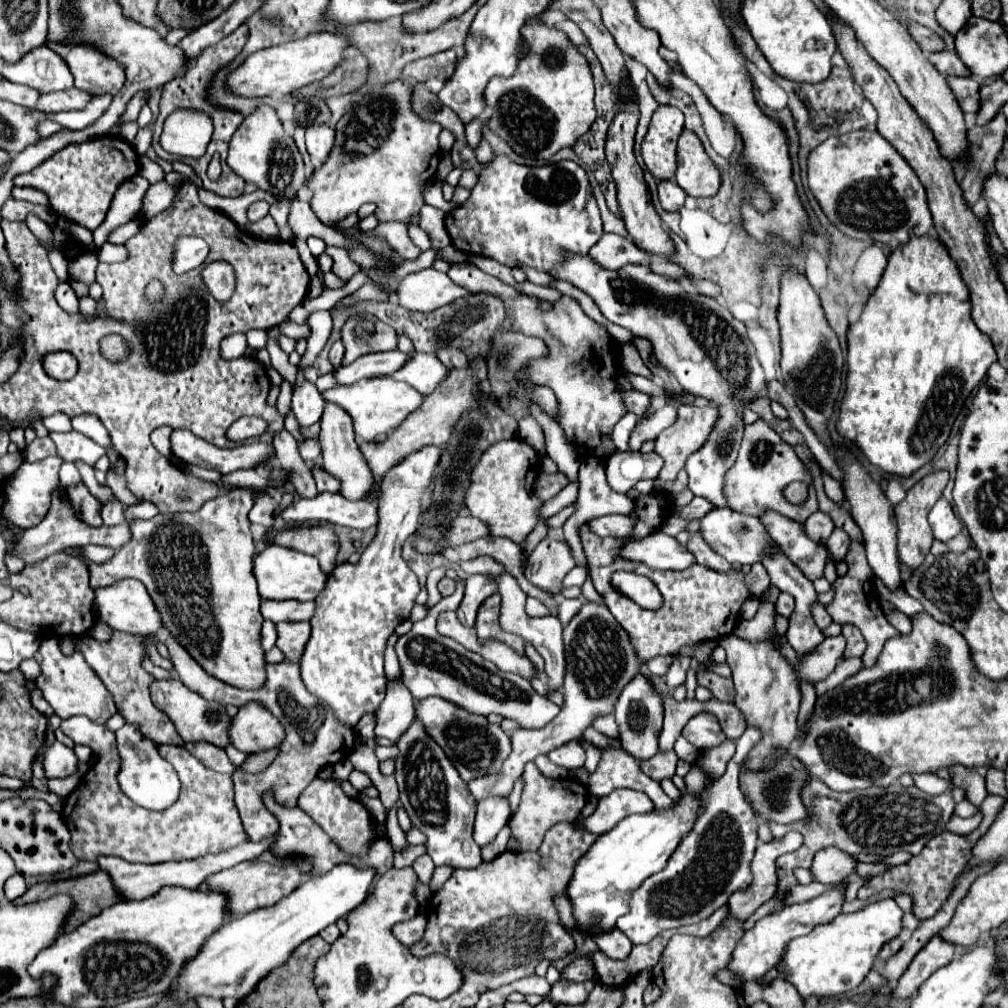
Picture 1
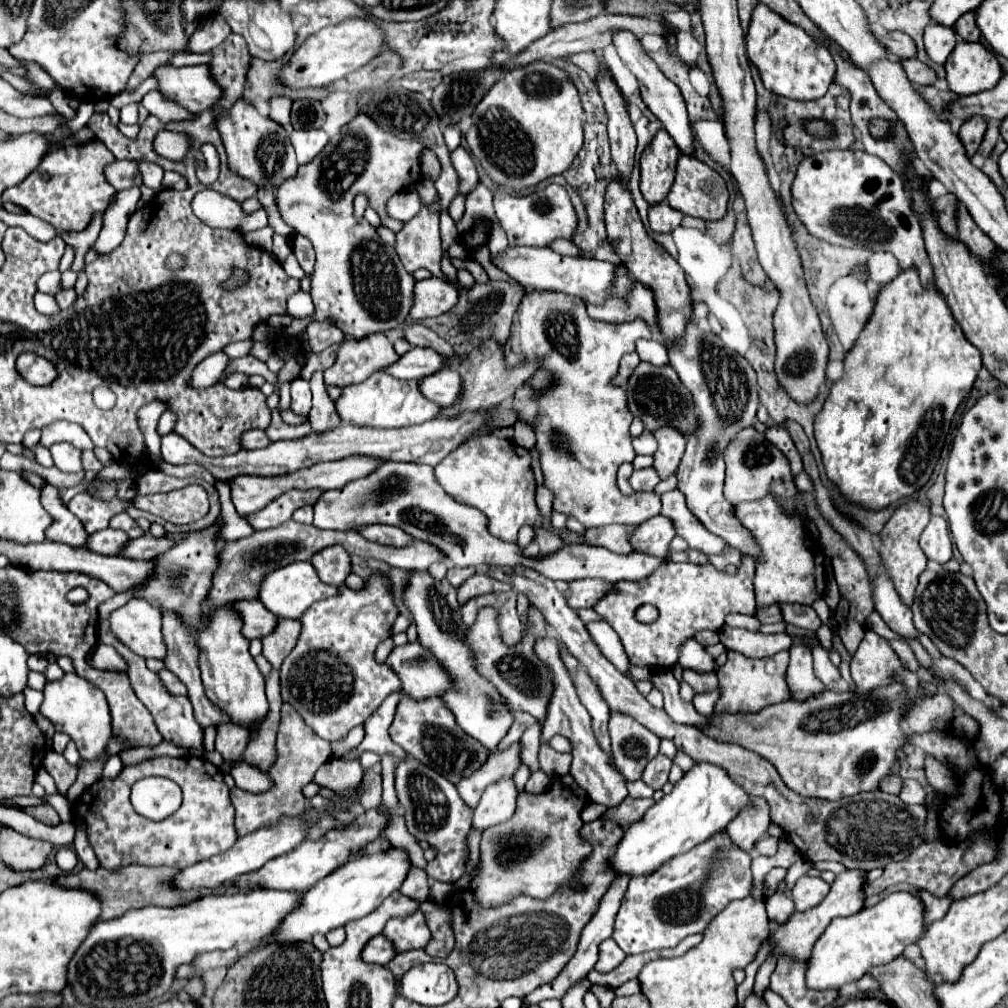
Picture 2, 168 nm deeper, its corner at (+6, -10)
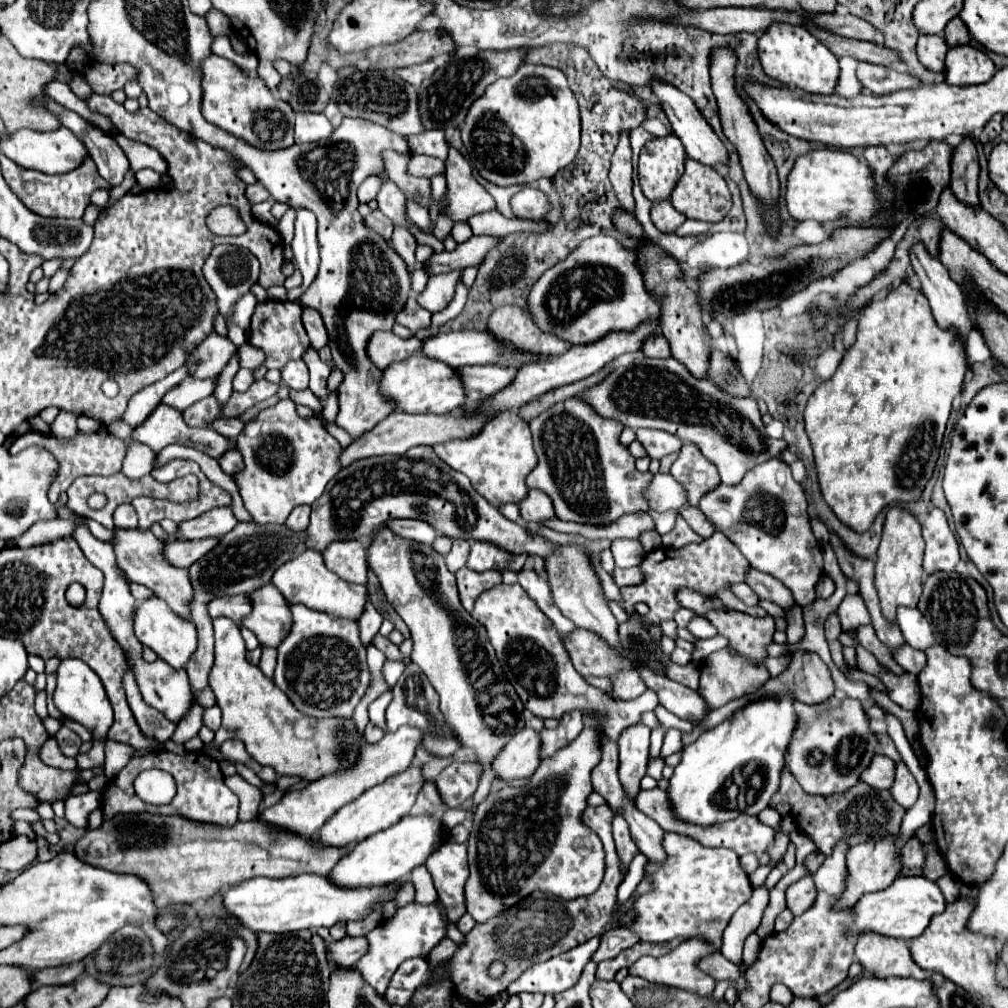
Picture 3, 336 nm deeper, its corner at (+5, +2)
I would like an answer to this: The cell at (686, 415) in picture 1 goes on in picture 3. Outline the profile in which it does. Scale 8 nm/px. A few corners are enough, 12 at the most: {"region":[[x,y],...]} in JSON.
{"region":[[636,429],[650,459],[678,453],[682,441],[654,429]]}

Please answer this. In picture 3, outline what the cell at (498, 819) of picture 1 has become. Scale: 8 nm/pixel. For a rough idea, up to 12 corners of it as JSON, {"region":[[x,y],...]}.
{"region":[[522,729],[494,761],[502,779],[542,763],[540,731]]}

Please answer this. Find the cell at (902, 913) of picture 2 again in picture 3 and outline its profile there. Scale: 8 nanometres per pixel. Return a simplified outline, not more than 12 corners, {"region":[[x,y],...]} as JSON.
{"region":[[922,875],[898,877],[852,907],[854,933],[908,941],[946,909]]}

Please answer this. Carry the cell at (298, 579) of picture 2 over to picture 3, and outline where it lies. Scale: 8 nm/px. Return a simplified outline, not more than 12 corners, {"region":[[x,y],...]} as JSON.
{"region":[[306,549],[274,571],[286,601],[358,621],[366,585]]}

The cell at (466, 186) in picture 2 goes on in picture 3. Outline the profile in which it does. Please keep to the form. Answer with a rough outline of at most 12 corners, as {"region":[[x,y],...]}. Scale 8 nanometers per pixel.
{"region":[[454,147],[446,163],[446,217],[458,223],[496,207]]}

